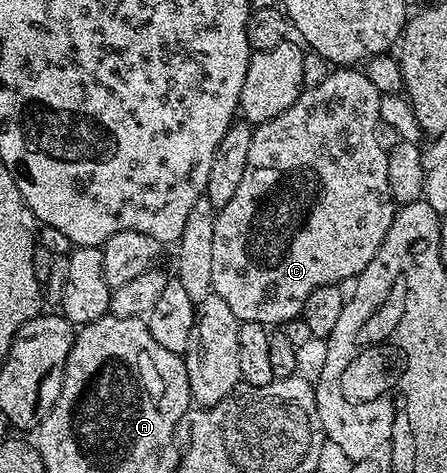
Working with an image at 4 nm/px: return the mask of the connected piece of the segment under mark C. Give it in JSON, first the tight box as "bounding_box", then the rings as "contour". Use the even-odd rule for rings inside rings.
{"bounding_box":[211,66,397,326],"contour":[[[340,66],[329,71],[328,77],[318,86],[305,88],[300,97],[290,106],[290,110],[282,110],[278,118],[270,118],[270,122],[257,124],[252,129],[250,142],[250,158],[246,166],[246,174],[242,174],[242,182],[234,198],[226,202],[215,213],[214,251],[211,253],[211,291],[222,298],[234,310],[234,314],[242,322],[258,322],[265,326],[283,326],[288,320],[299,317],[306,306],[306,298],[314,294],[314,290],[329,286],[340,286],[360,275],[366,266],[370,266],[370,258],[378,254],[382,242],[386,238],[386,230],[390,230],[390,222],[396,217],[397,202],[393,200],[390,181],[387,178],[388,152],[380,145],[380,98],[381,93],[368,75],[356,66]]]}

